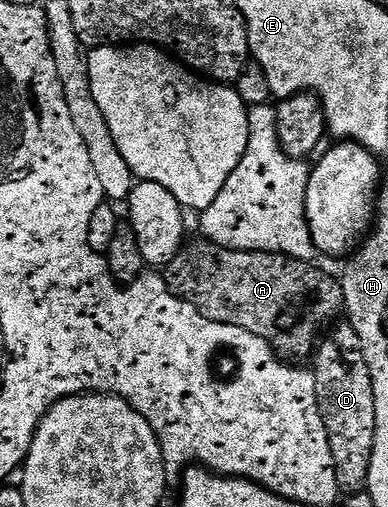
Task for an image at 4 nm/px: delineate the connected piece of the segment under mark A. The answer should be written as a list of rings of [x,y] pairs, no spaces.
[[[210,241],[188,242],[165,268],[167,288],[178,297],[193,305],[209,321],[225,325],[238,325],[249,333],[261,337],[284,360],[303,359],[316,350],[319,322],[340,310],[341,299],[337,292],[341,283],[330,279],[323,271],[311,267],[310,262],[289,259],[272,251],[234,251]]]

